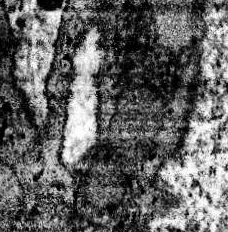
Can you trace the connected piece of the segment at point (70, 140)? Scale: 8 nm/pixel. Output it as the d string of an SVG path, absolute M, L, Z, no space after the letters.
M92 23L86 33L78 39L76 53L72 57L72 81L68 85L66 97L66 125L64 125L64 141L60 159L66 167L74 167L82 161L98 143L98 75L106 61L106 49L102 45L102 29L98 23Z

